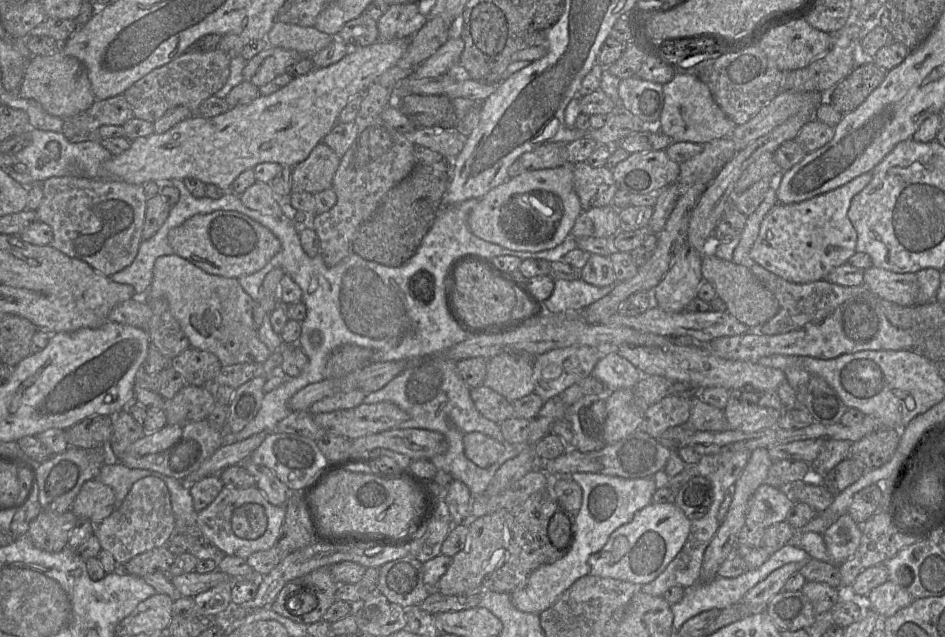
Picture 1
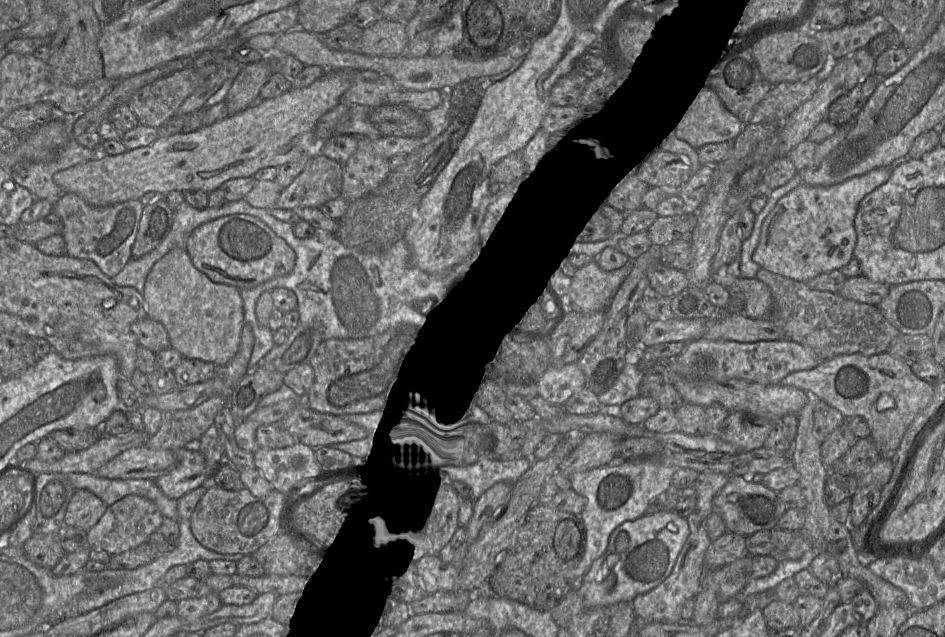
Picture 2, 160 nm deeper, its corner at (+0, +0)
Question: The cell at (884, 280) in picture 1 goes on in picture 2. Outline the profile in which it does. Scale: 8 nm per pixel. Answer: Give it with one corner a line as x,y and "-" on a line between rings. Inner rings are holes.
859,275
847,278
838,293
846,299
878,305
888,295
891,286
873,282
865,276

